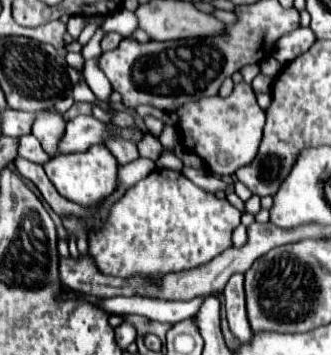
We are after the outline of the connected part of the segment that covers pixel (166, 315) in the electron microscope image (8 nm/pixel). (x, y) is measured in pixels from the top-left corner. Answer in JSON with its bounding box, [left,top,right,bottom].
[96,297,202,325]

